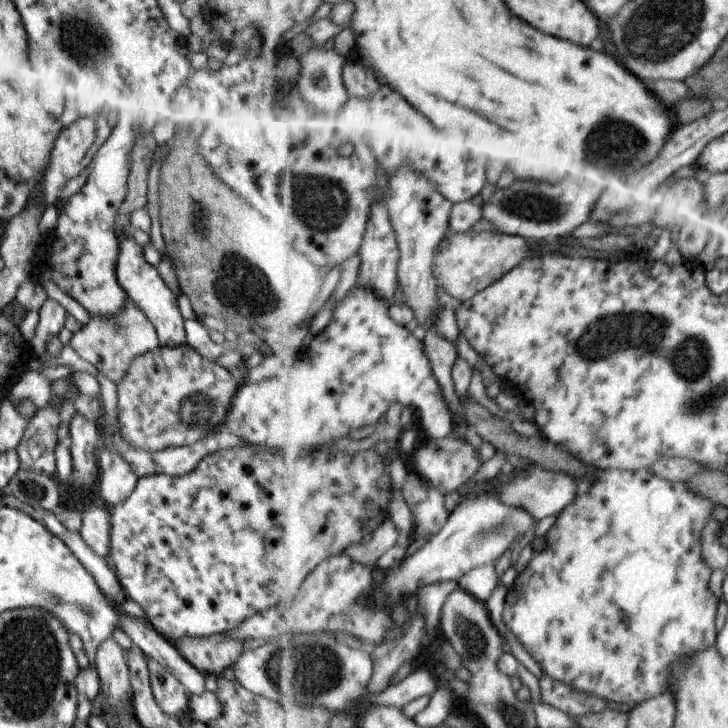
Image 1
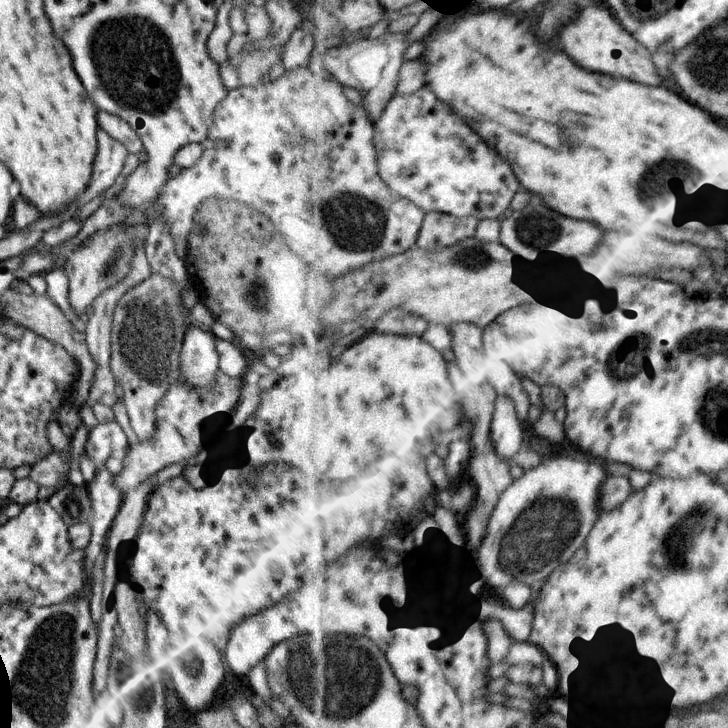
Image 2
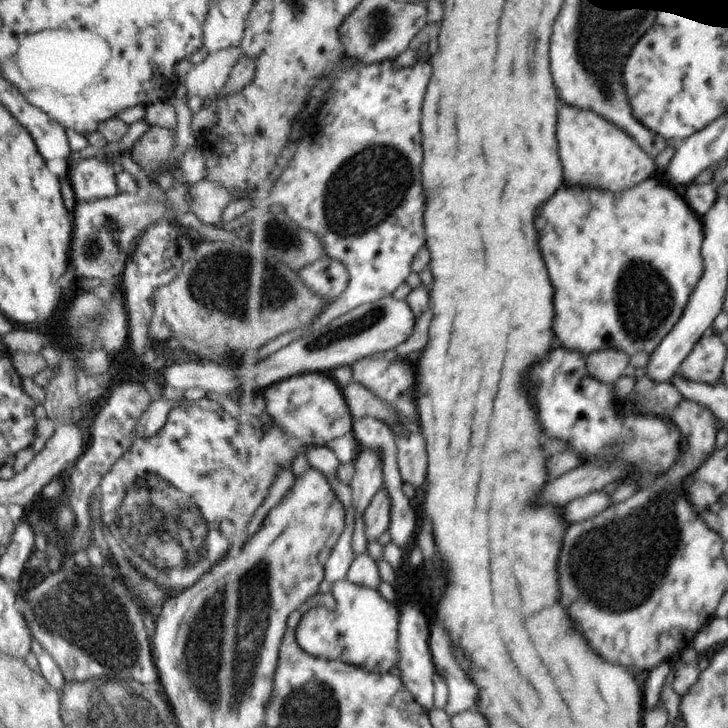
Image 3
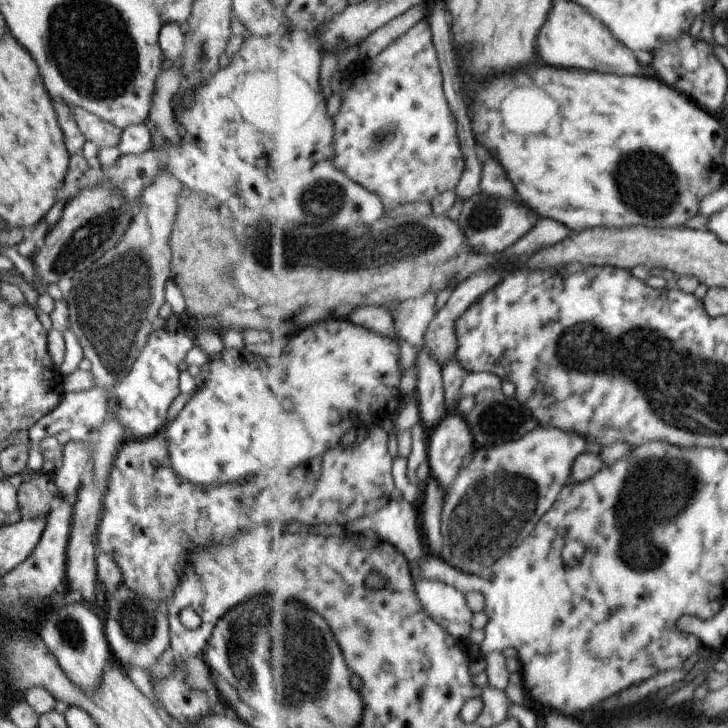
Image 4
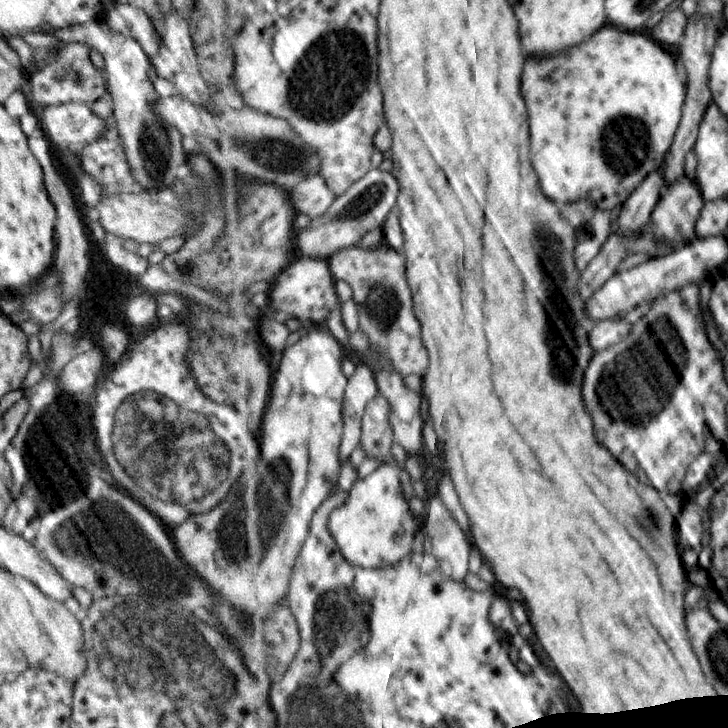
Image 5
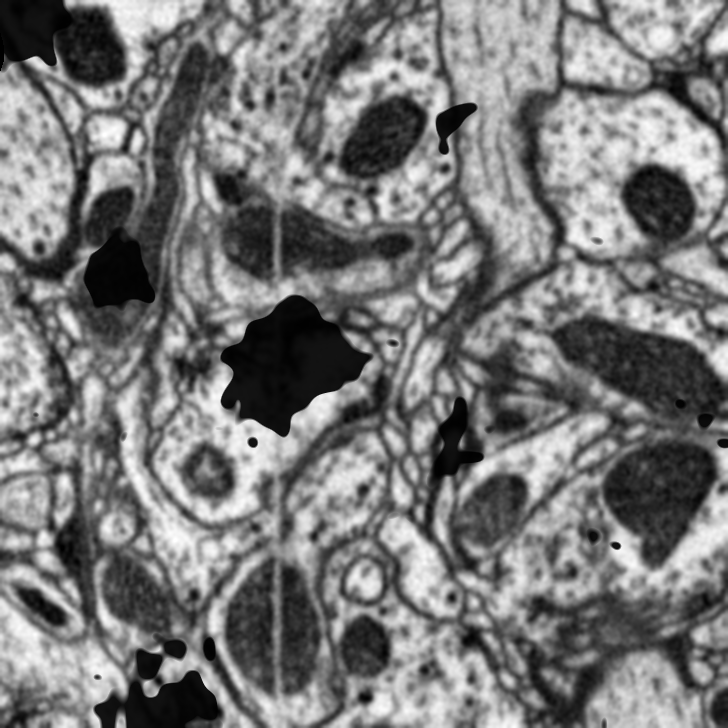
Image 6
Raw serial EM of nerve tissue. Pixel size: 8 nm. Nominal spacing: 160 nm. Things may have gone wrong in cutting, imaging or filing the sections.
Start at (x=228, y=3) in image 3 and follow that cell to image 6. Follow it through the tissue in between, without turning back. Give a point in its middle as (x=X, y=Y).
(x=240, y=0)

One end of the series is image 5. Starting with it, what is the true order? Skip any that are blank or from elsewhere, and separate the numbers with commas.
5, 3, 6, 4, 2, 1

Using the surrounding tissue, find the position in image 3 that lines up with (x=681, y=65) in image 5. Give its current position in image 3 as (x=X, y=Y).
(x=714, y=244)

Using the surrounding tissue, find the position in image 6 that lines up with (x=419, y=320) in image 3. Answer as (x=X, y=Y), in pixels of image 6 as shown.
(x=444, y=259)

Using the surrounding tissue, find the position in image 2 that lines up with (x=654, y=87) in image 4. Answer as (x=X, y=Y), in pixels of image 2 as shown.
(x=694, y=112)

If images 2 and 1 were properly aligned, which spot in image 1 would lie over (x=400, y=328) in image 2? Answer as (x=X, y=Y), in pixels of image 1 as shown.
(x=372, y=309)

